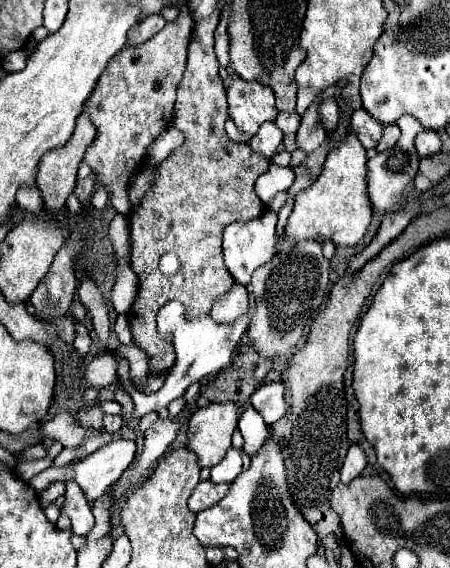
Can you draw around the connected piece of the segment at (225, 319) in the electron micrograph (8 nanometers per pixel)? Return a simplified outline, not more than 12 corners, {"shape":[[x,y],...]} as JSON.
{"shape":[[236,283],[214,301],[216,323],[232,323],[246,315],[248,291]]}

